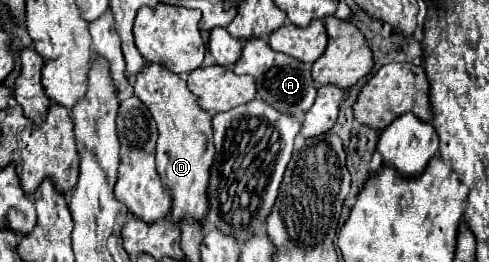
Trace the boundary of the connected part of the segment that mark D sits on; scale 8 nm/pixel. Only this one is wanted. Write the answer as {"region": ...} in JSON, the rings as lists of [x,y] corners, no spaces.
{"region":[[[146,64],[134,78],[134,94],[148,106],[158,124],[156,168],[164,186],[172,192],[172,220],[190,218],[204,222],[208,212],[208,174],[214,158],[212,146],[212,114],[200,108],[196,96],[188,90],[186,80],[160,64]]]}

